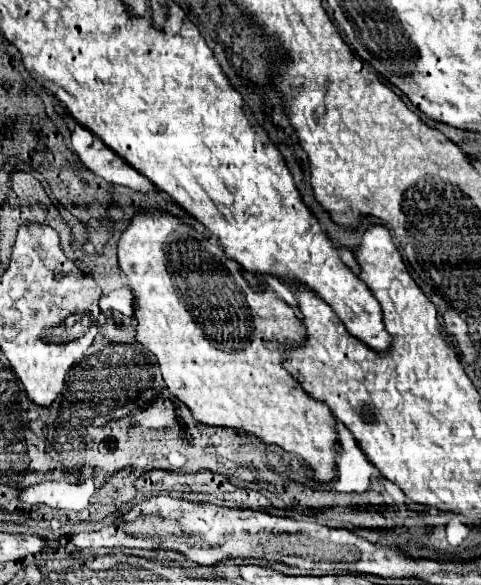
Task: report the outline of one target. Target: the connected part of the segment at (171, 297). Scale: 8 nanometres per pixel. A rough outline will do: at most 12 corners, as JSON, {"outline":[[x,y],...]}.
{"outline":[[170,212],[118,240],[136,340],[198,422],[332,480],[304,326]]}

